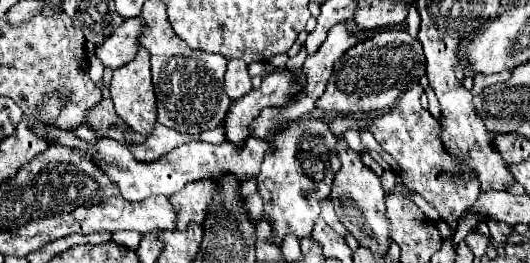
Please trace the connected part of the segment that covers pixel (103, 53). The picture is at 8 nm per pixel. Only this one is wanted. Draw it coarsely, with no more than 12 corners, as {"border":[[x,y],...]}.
{"border":[[125,19],[97,45],[105,69],[129,63],[139,49],[143,21]]}

